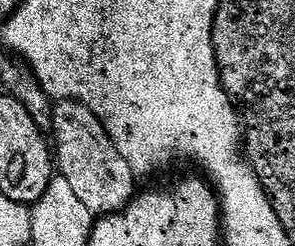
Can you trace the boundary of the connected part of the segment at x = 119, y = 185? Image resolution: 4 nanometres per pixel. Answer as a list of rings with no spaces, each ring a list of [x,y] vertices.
[[[61,103],[56,108],[57,114],[53,117],[53,141],[51,140],[52,148],[55,150],[56,172],[67,179],[68,185],[75,190],[76,197],[83,202],[83,207],[87,207],[87,211],[93,213],[94,218],[100,219],[109,216],[110,213],[120,213],[135,196],[135,175],[127,167],[113,142],[106,137],[105,128],[95,116],[76,103]]]

